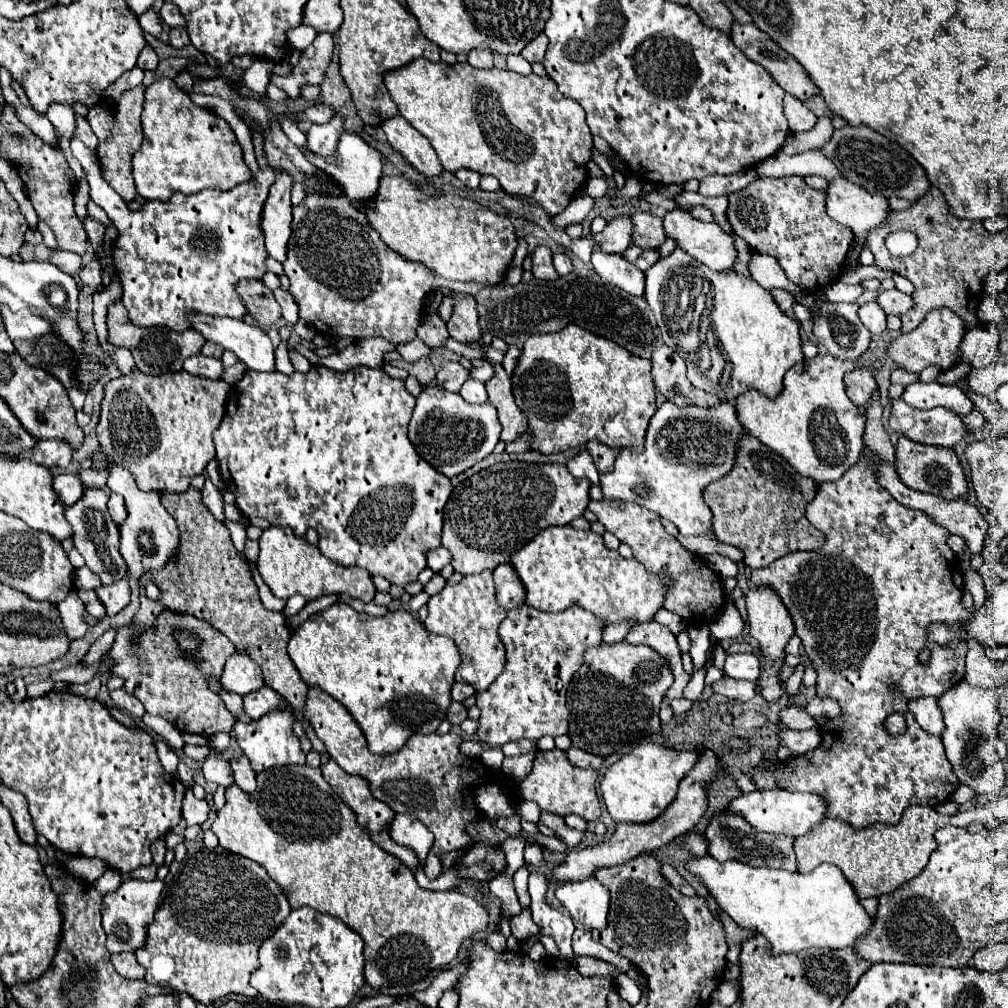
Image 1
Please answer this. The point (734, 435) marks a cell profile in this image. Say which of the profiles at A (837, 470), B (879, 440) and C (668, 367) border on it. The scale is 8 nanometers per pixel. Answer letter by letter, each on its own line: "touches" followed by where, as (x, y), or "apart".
A: touches (739, 418)
B: apart
C: touches (692, 403)

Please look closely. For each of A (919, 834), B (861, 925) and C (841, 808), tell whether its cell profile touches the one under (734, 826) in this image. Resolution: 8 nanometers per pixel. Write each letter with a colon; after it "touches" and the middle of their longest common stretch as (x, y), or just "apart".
A: touches (795, 854)
B: touches (751, 864)
C: apart

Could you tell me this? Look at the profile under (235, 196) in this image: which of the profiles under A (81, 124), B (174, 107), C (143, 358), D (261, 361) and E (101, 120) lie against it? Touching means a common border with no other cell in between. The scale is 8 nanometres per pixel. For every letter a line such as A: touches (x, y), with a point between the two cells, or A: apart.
A: touches (86, 145)
B: touches (198, 191)
C: touches (150, 326)
D: touches (214, 316)
E: touches (112, 187)

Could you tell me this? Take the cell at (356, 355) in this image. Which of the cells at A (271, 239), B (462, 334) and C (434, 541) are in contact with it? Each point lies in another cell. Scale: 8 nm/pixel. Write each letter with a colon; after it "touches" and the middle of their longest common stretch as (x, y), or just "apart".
A: apart
B: apart
C: touches (345, 370)

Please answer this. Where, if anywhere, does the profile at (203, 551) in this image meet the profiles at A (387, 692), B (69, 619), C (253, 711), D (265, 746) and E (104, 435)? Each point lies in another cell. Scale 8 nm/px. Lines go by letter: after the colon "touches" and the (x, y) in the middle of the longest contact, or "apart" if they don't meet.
A: touches (293, 662)
B: apart
C: touches (276, 692)
D: touches (293, 708)
E: touches (174, 492)

